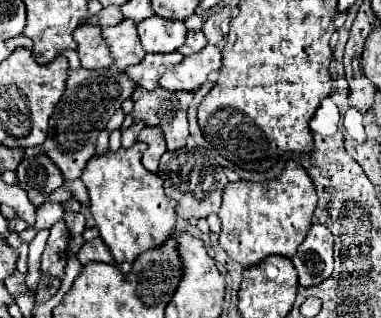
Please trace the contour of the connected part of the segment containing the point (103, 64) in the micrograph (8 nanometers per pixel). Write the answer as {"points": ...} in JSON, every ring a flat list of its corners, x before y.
{"points":[[82,24,74,30,74,40,78,42,78,56,84,68,92,70,106,70,114,62,110,58,110,50,102,40,100,26]]}

